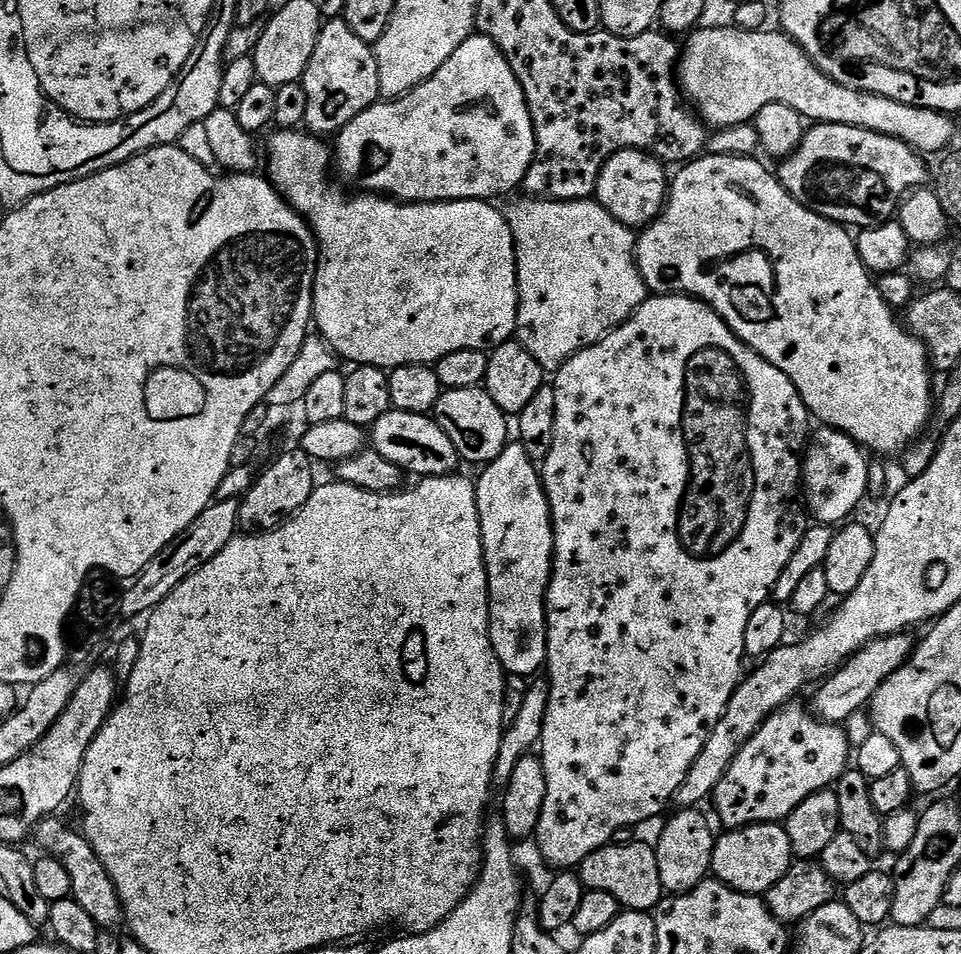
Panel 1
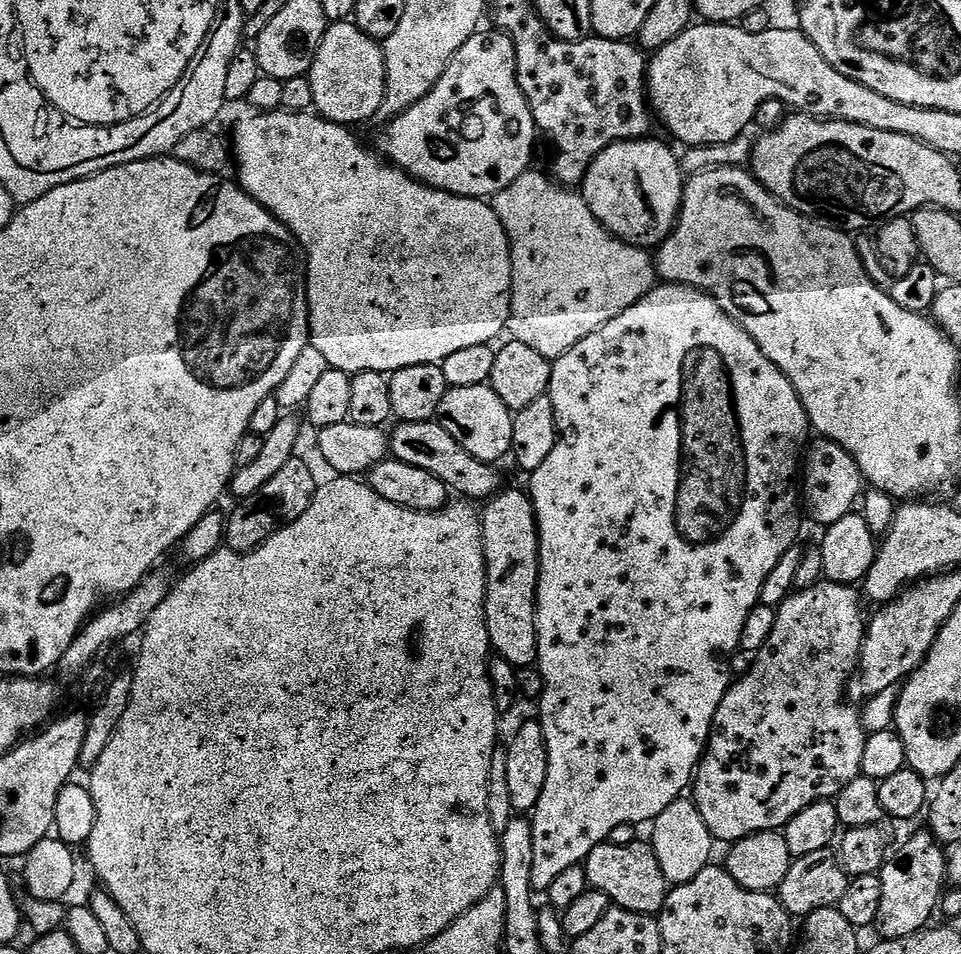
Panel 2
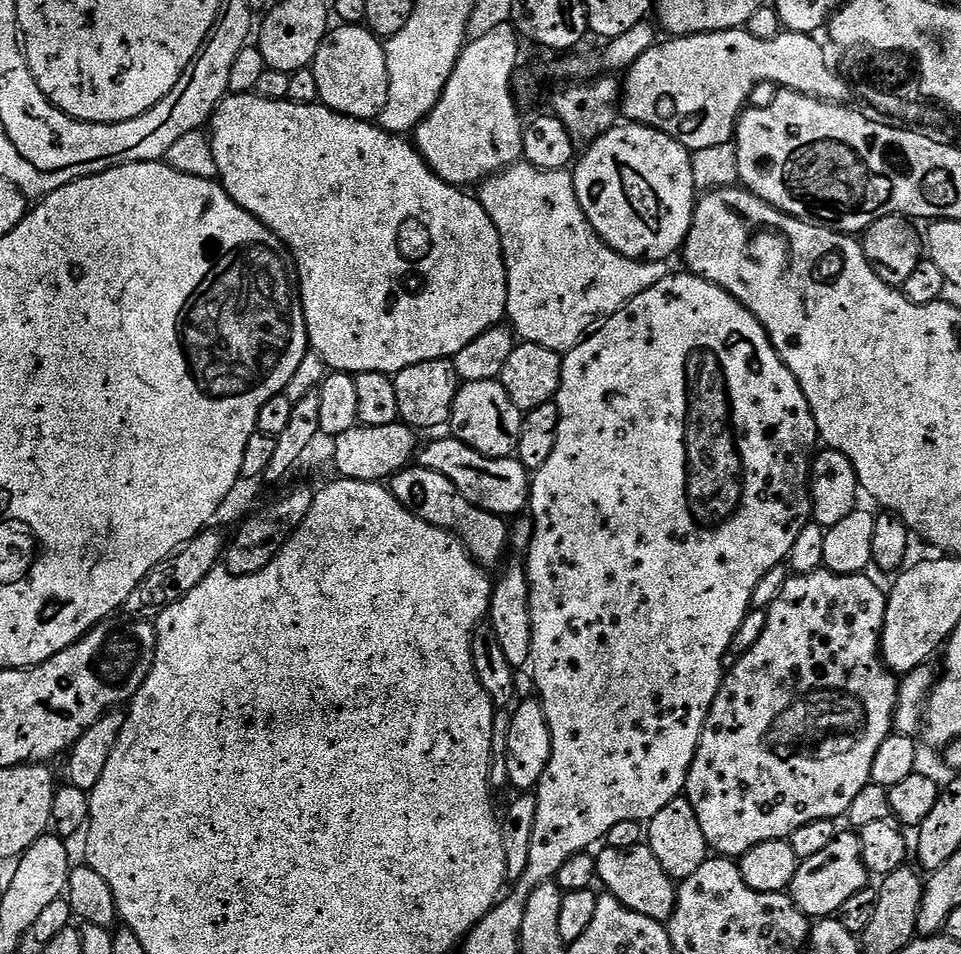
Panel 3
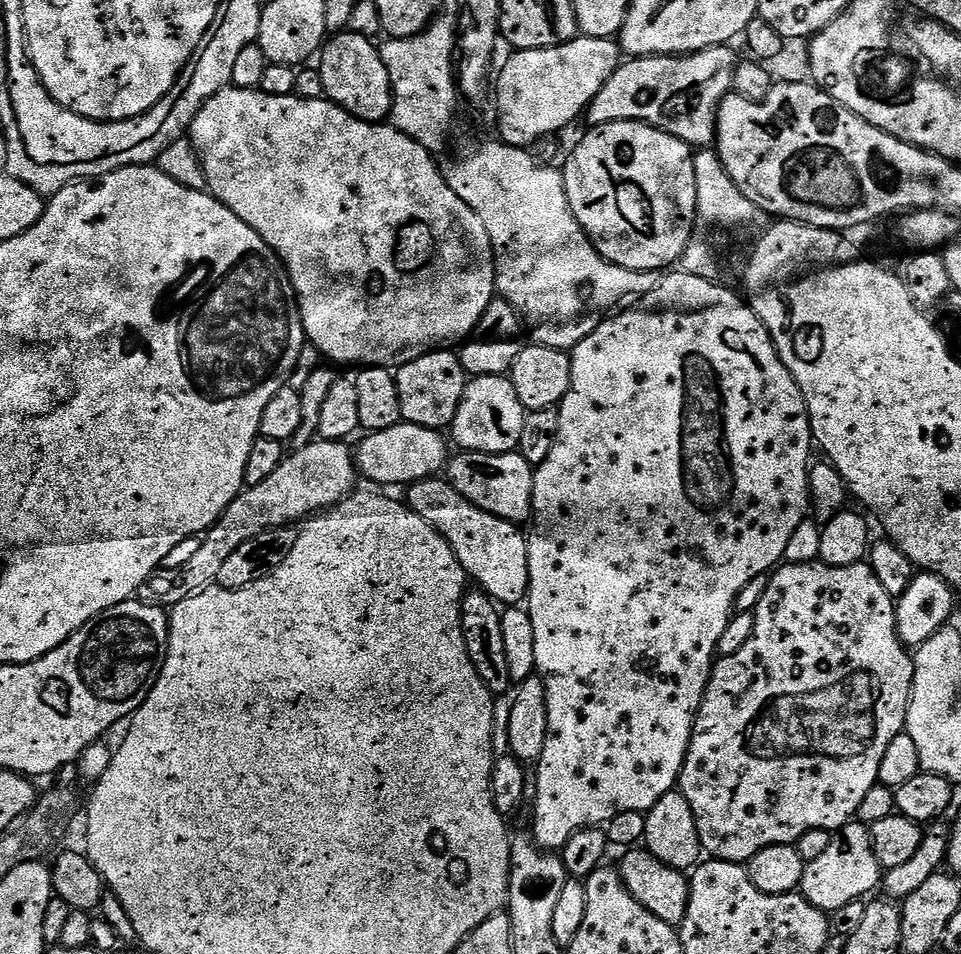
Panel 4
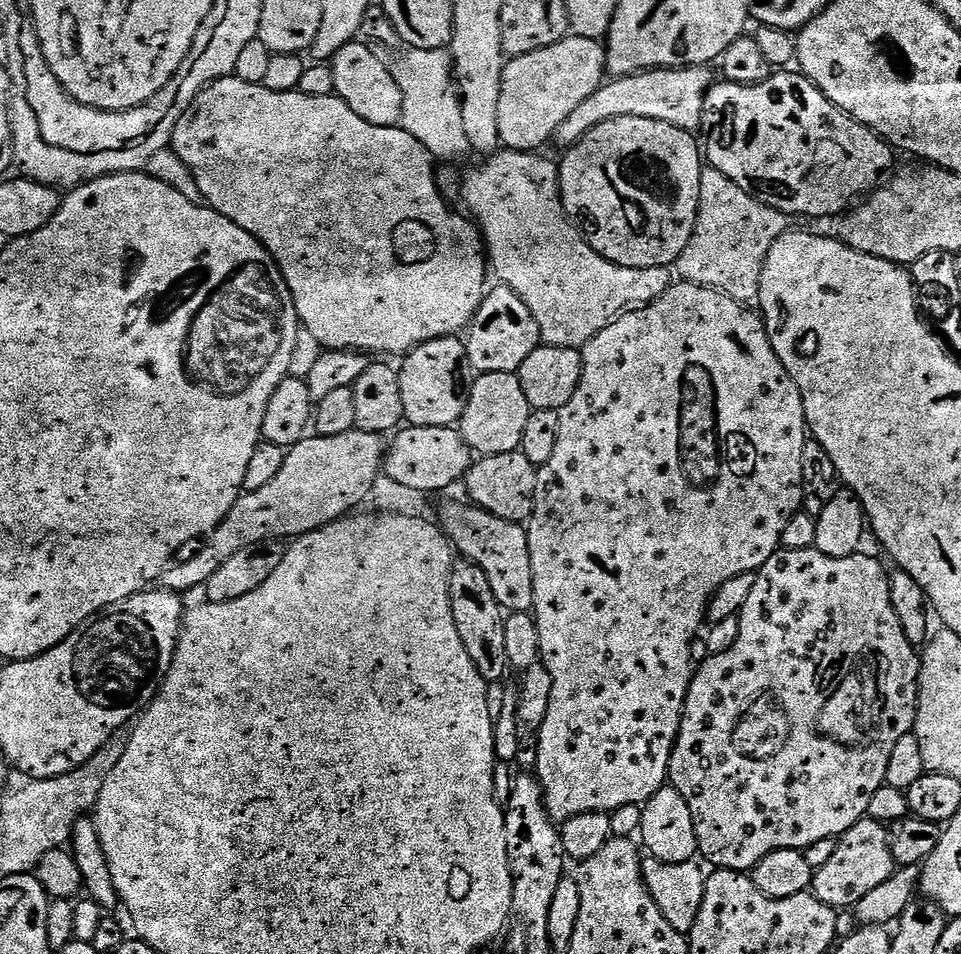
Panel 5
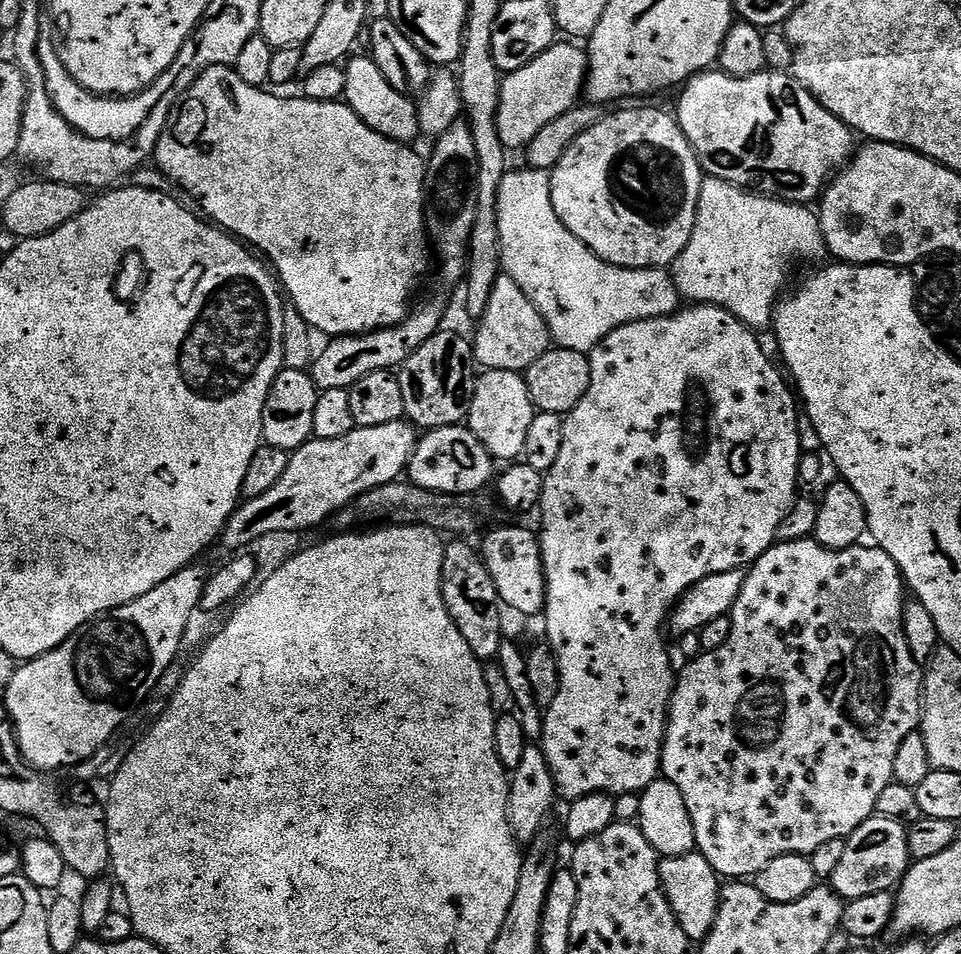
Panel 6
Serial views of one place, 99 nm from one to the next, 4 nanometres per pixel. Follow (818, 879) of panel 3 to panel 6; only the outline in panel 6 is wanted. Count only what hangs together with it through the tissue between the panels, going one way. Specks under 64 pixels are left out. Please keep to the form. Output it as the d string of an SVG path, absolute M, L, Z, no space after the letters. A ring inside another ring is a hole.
M871 816L844 840L844 845L846 851L834 869L830 887L845 902L866 898L866 894L892 892L909 870L912 855L908 849L908 829L898 820Z

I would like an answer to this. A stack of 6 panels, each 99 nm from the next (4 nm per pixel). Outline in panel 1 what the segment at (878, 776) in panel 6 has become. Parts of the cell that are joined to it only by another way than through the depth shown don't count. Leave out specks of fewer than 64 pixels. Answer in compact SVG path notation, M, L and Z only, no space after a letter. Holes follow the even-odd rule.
M789 702L774 713L760 729L738 750L734 762L722 774L716 789L712 791L710 804L716 807L720 820L728 830L745 828L748 824L774 824L787 821L788 815L810 794L823 788L832 788L840 776L850 768L850 745L848 735L838 724L819 720L800 702Z

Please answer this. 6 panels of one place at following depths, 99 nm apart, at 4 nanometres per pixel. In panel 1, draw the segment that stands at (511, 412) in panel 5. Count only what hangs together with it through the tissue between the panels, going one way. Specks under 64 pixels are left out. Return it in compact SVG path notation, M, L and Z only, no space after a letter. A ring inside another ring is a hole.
M483 387L450 388L441 391L434 409L434 419L438 422L438 426L442 426L442 430L446 430L450 442L454 442L454 450L464 462L469 460L470 463L477 464L477 466L489 464L494 458L498 458L498 454L502 454L504 447L510 443L510 436L508 436L508 428L510 432L509 417L494 402L494 398L490 398L490 394L484 391Z

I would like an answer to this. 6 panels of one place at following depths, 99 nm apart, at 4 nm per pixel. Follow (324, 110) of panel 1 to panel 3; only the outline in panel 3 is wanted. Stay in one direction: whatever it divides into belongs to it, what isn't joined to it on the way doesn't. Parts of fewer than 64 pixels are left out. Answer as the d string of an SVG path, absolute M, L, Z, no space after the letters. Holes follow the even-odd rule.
M358 24L336 26L325 36L311 62L314 82L318 82L319 103L355 120L375 121L386 106L388 71L381 37Z

